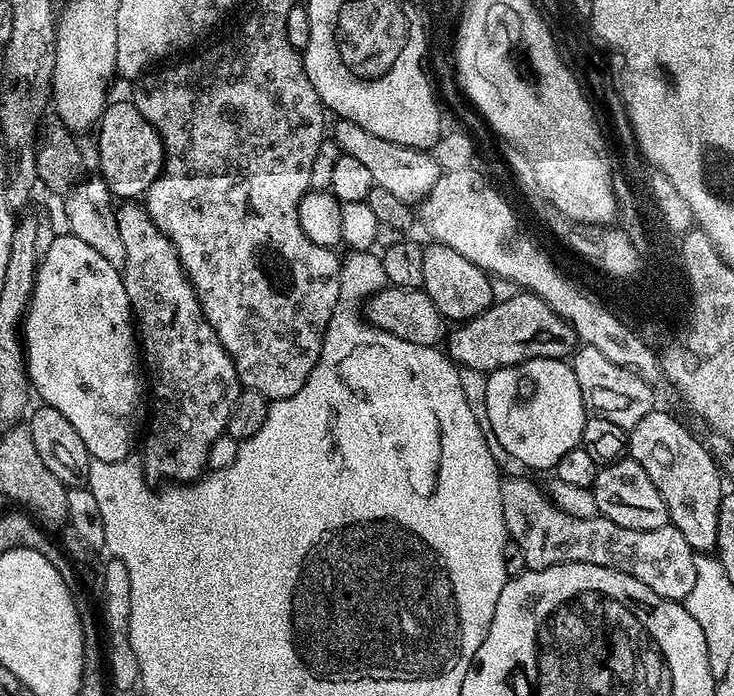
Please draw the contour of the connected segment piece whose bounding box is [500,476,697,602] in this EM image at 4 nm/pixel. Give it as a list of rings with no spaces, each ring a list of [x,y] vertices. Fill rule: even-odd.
[[[512,476],[500,485],[502,490],[502,514],[506,522],[506,530],[511,543],[522,550],[525,569],[537,572],[555,564],[593,564],[618,570],[622,574],[630,574],[650,586],[654,594],[662,594],[662,598],[683,602],[694,586],[694,562],[697,553],[692,551],[690,542],[682,538],[682,530],[672,523],[663,524],[658,530],[630,530],[626,526],[618,526],[618,522],[610,522],[606,517],[596,515],[592,518],[576,518],[564,513],[557,506],[543,487],[524,476]]]

